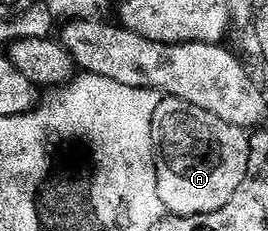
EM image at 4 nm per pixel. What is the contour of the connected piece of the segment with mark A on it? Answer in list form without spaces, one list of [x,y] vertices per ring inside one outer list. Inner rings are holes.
[[[160,98],[157,113],[153,117],[153,141],[157,165],[157,193],[161,193],[164,212],[173,215],[213,213],[229,205],[229,201],[233,201],[233,193],[237,193],[237,189],[241,189],[241,181],[245,181],[251,152],[248,132],[237,125],[229,125],[229,121],[221,121],[221,117],[199,109],[197,105],[189,105],[189,101]]]

